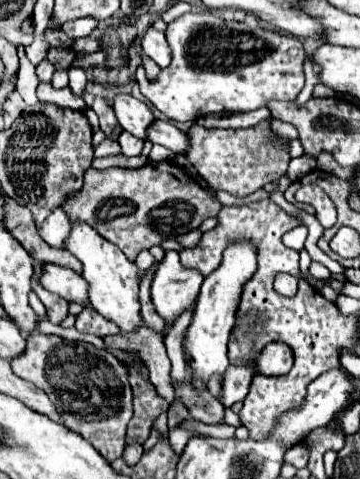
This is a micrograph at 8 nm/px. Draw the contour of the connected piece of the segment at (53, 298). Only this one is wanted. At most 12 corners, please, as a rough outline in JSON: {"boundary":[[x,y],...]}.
{"boundary":[[31,279],[33,291],[47,307],[49,321],[59,325],[67,317],[63,297],[45,291]]}

